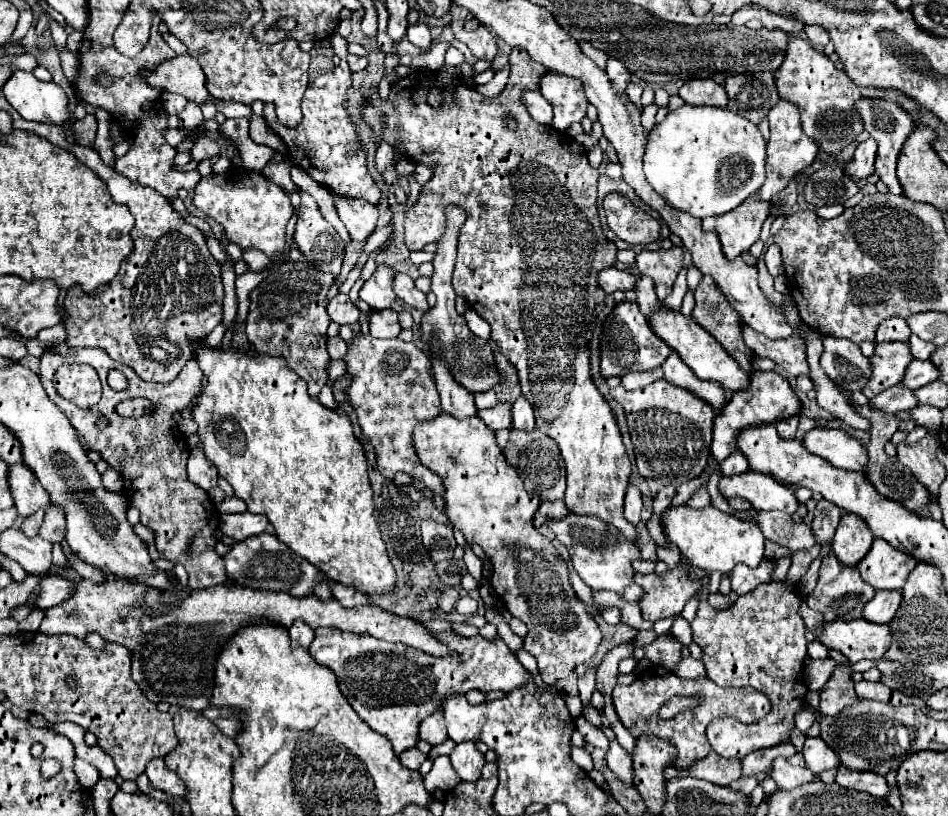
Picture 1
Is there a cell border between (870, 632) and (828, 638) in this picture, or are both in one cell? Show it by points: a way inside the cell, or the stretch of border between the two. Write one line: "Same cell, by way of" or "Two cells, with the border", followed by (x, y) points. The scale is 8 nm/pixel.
Same cell, by way of (866, 633)

